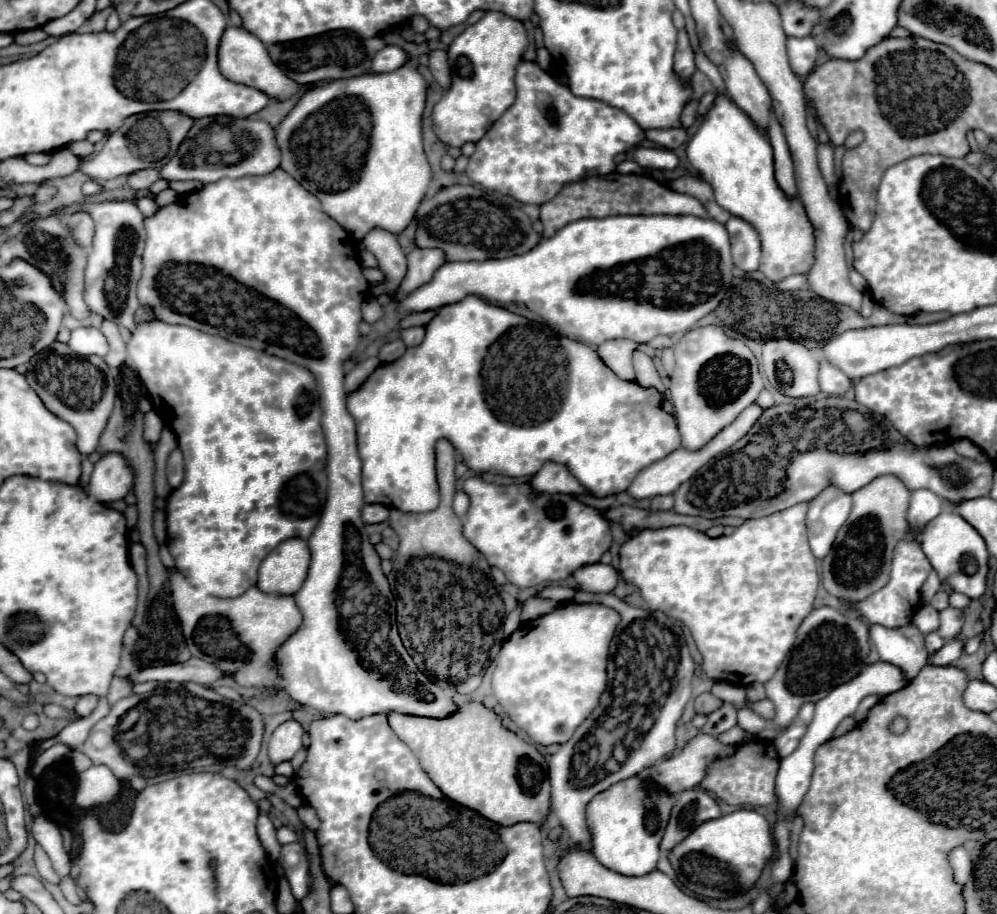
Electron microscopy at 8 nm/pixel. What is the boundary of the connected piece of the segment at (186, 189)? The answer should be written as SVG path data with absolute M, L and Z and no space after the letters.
M171 181L169 187L178 193L192 193L200 190L203 185L198 181Z

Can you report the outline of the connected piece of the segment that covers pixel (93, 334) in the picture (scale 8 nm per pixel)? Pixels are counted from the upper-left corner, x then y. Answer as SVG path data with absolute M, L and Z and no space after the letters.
M79 327L79 329L75 329L71 333L71 339L69 339L67 345L81 357L89 357L89 355L105 357L107 355L107 339L95 327Z

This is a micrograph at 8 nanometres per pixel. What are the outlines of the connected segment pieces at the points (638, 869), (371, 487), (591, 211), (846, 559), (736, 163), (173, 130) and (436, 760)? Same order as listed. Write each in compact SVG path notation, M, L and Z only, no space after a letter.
M631 777L625 779L623 783L615 783L615 787L609 787L603 795L597 795L591 801L591 807L587 807L587 821L591 823L591 835L593 835L593 855L601 865L621 875L647 875L657 869L657 861L661 855L659 843L663 839L669 813L675 801L671 799L671 795L663 795L663 791L651 791L651 787L643 791L643 787L639 787L639 779L643 777Z
M469 295L459 303L453 303L451 307L443 307L433 321L425 327L427 335L423 339L421 345L417 347L409 347L405 351L405 355L397 361L393 361L391 365L379 365L375 369L375 375L371 375L371 379L367 379L367 383L363 383L363 387L359 387L359 391L353 391L347 397L347 411L351 413L351 417L357 421L357 447L359 449L359 457L363 461L363 499L365 503L379 503L385 507L395 507L407 513L425 513L425 511L435 511L439 501L437 499L437 479L436 479L436 457L435 444L439 439L447 439L463 457L463 463L475 471L477 475L481 473L499 473L499 475L507 475L507 477L525 477L525 475L535 475L545 461L555 461L561 463L569 469L569 473L595 497L607 497L607 495L617 495L621 491L627 489L627 483L633 481L633 477L649 467L651 463L665 459L669 453L673 453L675 449L681 447L681 437L677 431L677 421L671 413L667 413L663 409L663 401L665 397L655 389L655 387L641 387L637 381L623 381L619 379L599 357L599 353L589 347L589 345L581 345L577 341L569 341L567 337L561 337L555 331L555 339L553 339L553 329L535 321L529 321L521 315L515 315L507 309L501 309L497 305L489 305L485 303L481 297L477 295Z
M603 175L603 177L587 177L583 181L567 183L555 199L541 205L541 223L543 237L555 235L561 227L571 221L585 217L607 217L607 215L695 215L707 219L709 213L705 207L691 195L677 193L669 187L659 185L651 177L645 175Z
M885 475L871 481L867 487L855 491L853 509L845 525L841 527L837 541L829 555L821 561L823 587L839 599L865 599L871 591L877 591L887 583L891 569L891 555L895 543L903 537L907 521L903 519L907 511L907 499L911 491L899 483L899 479Z
M717 97L713 109L707 113L705 121L697 129L697 133L687 143L687 155L691 165L711 183L715 191L715 201L729 211L731 215L747 221L753 225L753 229L759 233L761 239L761 263L759 271L771 279L781 281L785 277L807 273L815 263L815 231L813 223L807 217L805 205L799 197L787 197L783 189L779 189L779 183L775 179L775 167L773 167L773 147L771 143L755 129L755 123L749 119L747 113L743 113L729 97Z
M149 111L131 115L113 135L109 135L103 151L93 159L79 161L77 169L91 179L113 179L119 175L131 175L147 167L161 169L165 165L163 161L171 159L177 153L181 141L187 137L187 131L193 123L193 117L183 115L179 111Z
M471 701L461 705L459 715L451 715L451 719L387 717L395 735L417 755L423 771L451 801L477 811L501 827L521 821L545 823L551 805L547 761L537 747L503 729L491 709Z

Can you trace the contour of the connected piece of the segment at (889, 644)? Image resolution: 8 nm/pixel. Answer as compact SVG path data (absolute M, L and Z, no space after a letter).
M871 625L869 633L881 661L895 665L905 681L913 681L927 665L929 653L925 649L925 635L917 627L887 631L887 627Z

